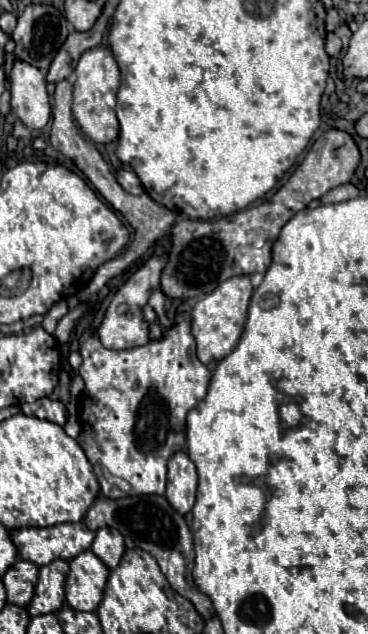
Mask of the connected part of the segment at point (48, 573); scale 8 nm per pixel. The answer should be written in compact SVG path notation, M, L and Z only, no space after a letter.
M54 559L52 563L40 567L38 583L34 599L28 607L28 613L42 615L42 613L56 613L64 605L64 579L68 573L68 561Z

